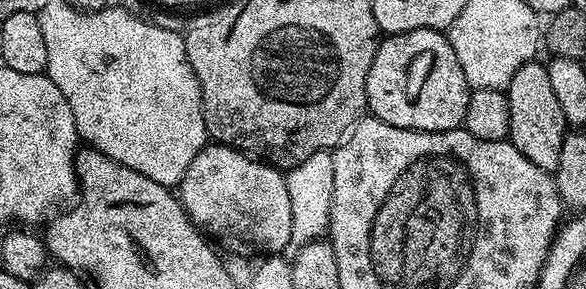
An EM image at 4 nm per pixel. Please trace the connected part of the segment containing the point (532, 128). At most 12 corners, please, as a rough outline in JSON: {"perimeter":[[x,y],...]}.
{"perimeter":[[545,66],[516,69],[509,142],[553,173],[568,124]]}

